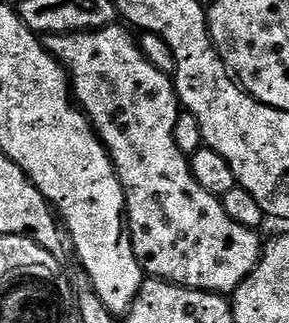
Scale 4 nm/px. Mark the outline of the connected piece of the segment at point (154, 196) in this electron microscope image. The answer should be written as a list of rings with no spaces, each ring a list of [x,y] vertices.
[[[119,26],[100,28],[97,32],[50,34],[45,37],[44,47],[46,47],[47,50],[58,59],[58,63],[66,69],[73,99],[76,101],[78,107],[90,117],[90,123],[93,124],[94,131],[97,132],[102,140],[102,145],[105,146],[112,158],[114,171],[117,172],[120,182],[122,183],[122,188],[126,192],[126,210],[128,213],[130,241],[134,244],[134,253],[140,262],[143,273],[145,273],[147,277],[156,280],[164,280],[167,284],[176,284],[179,288],[190,288],[204,292],[217,292],[219,294],[232,294],[244,282],[244,278],[248,278],[248,274],[252,274],[252,270],[257,266],[258,259],[262,256],[262,249],[264,247],[263,237],[258,237],[259,233],[253,228],[245,228],[244,226],[240,226],[240,222],[232,222],[232,218],[228,218],[228,214],[224,214],[224,206],[222,205],[221,199],[211,194],[208,190],[204,190],[204,186],[200,186],[200,182],[196,182],[196,178],[190,169],[188,157],[176,146],[174,131],[176,130],[180,105],[178,103],[178,93],[174,91],[173,79],[165,72],[157,72],[157,70],[146,61],[139,41],[136,39],[133,31],[127,30],[125,27],[122,27],[123,29],[118,27]]]

